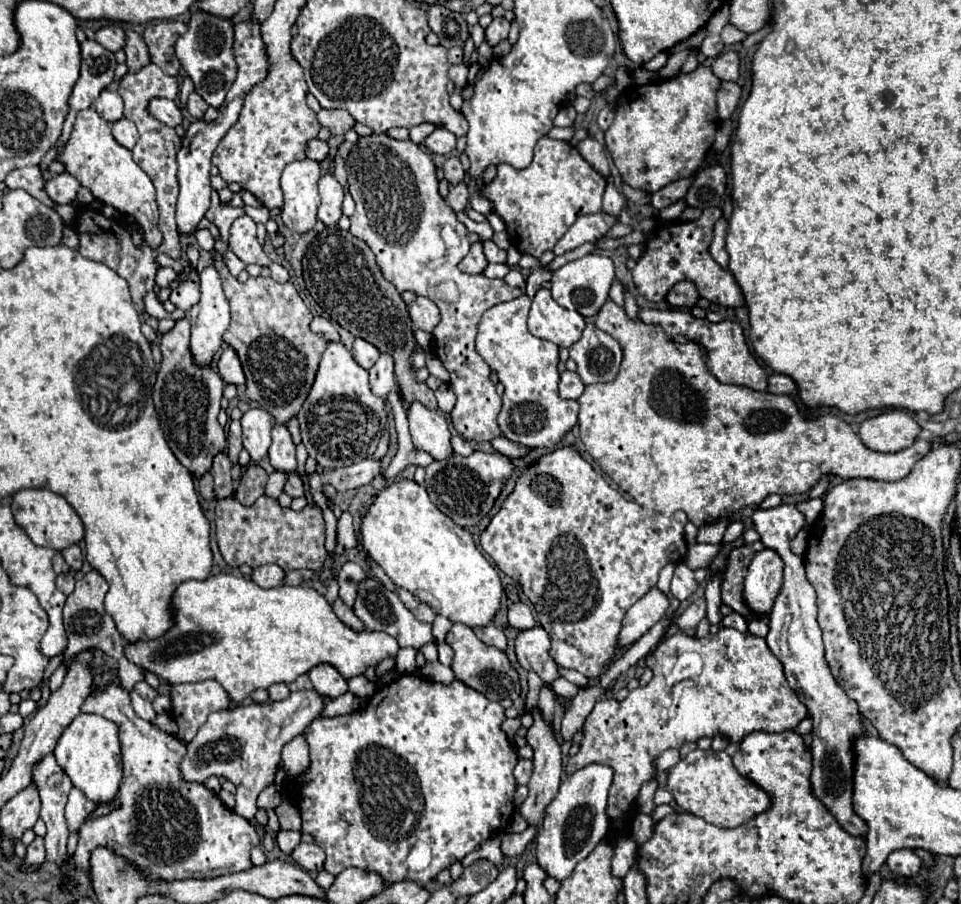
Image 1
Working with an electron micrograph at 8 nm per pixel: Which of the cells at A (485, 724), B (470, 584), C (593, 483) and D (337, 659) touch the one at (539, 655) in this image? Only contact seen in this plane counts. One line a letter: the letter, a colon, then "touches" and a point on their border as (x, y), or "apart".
A: apart
B: apart
C: touches (550, 644)
D: apart

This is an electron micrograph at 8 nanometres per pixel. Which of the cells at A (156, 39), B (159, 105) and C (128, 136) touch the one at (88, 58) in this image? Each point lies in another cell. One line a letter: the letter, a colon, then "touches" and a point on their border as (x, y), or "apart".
A: apart
B: apart
C: apart

